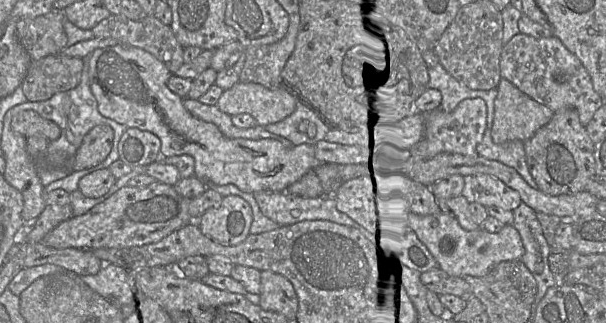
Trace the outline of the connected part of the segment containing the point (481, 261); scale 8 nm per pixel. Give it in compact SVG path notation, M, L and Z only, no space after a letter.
M410 215L409 231L427 247L437 262L437 267L455 277L482 277L504 261L518 261L525 253L521 237L513 225L504 225L497 233L482 228L474 231L463 229L451 215Z

